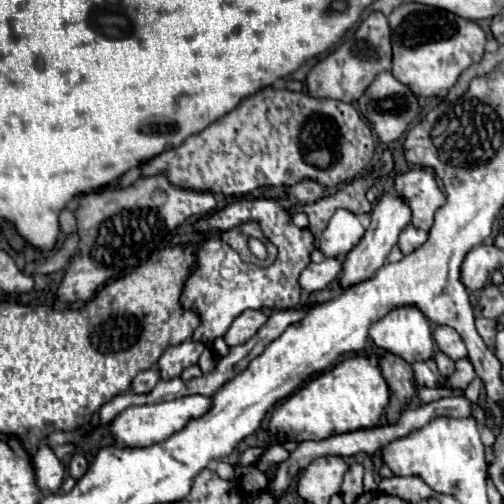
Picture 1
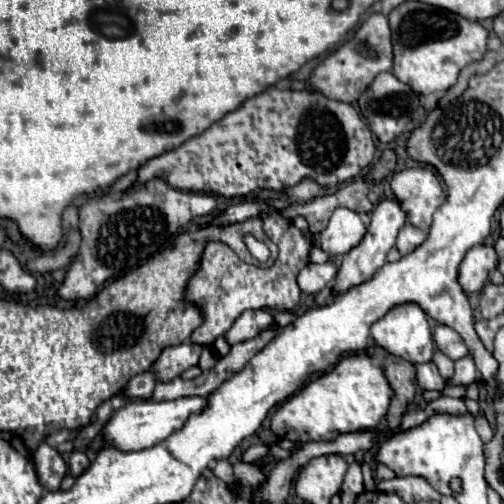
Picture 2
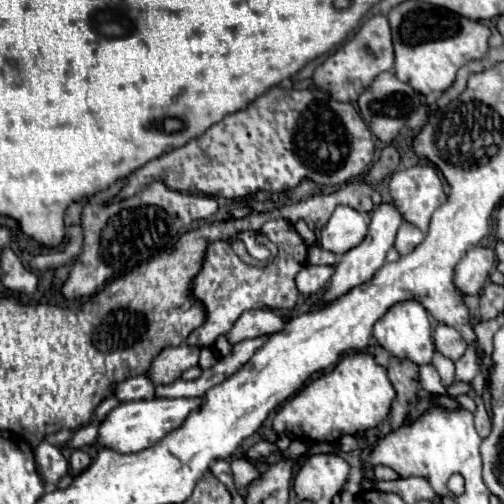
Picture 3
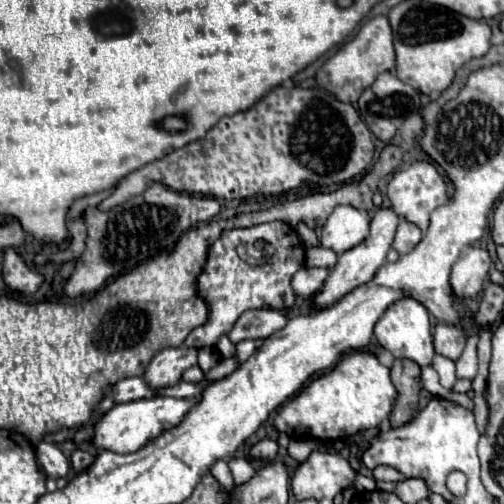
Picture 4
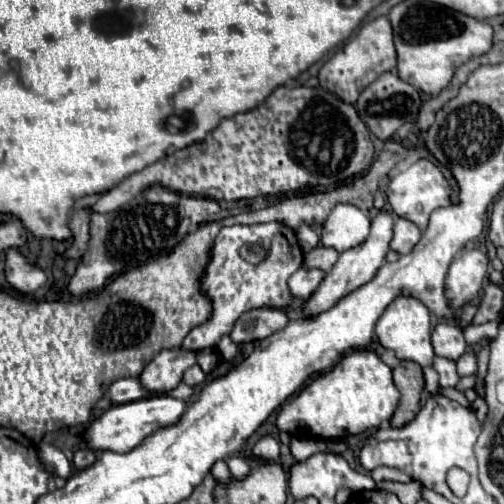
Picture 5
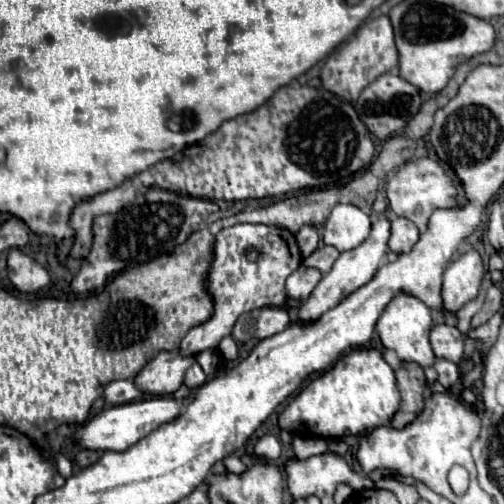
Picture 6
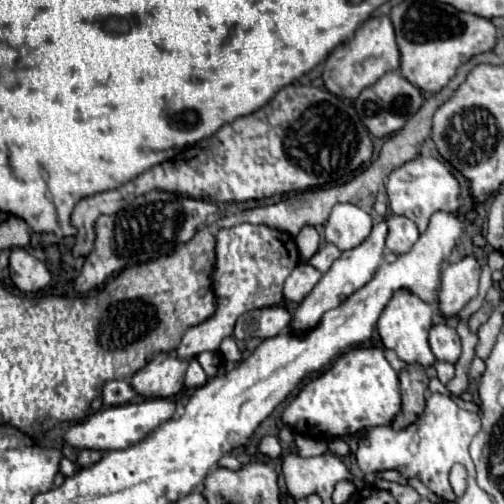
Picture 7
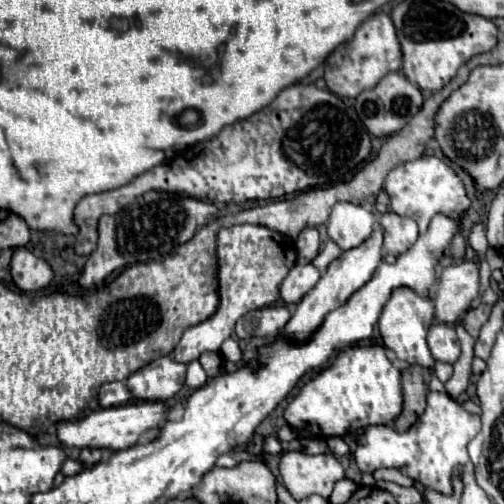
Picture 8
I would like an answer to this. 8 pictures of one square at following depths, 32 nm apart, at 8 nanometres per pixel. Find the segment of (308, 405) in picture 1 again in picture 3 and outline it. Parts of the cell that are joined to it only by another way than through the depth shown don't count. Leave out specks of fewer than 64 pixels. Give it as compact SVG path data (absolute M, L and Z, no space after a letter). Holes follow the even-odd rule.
M354 352L342 358L334 370L312 380L296 396L286 400L274 416L274 432L286 434L290 440L314 440L314 442L336 442L344 434L358 434L376 428L386 420L390 404L396 396L388 372L376 364L372 354Z

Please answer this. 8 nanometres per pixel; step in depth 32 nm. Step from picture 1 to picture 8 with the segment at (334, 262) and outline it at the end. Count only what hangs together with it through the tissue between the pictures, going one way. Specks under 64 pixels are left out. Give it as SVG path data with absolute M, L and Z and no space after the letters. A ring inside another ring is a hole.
M296 264L290 272L288 278L282 280L278 292L280 292L280 300L284 300L286 304L296 304L302 300L302 296L314 288L314 284L318 282L320 272L318 268L314 268L312 264Z

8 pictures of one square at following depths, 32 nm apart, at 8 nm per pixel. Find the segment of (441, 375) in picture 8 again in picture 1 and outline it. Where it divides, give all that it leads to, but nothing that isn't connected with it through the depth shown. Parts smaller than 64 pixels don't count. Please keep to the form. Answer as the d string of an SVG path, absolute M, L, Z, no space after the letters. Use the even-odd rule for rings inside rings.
M436 352L436 354L434 354L434 362L436 362L436 366L438 366L438 370L440 370L440 374L442 374L444 378L454 372L454 362L452 362L448 356L444 356L442 352Z

